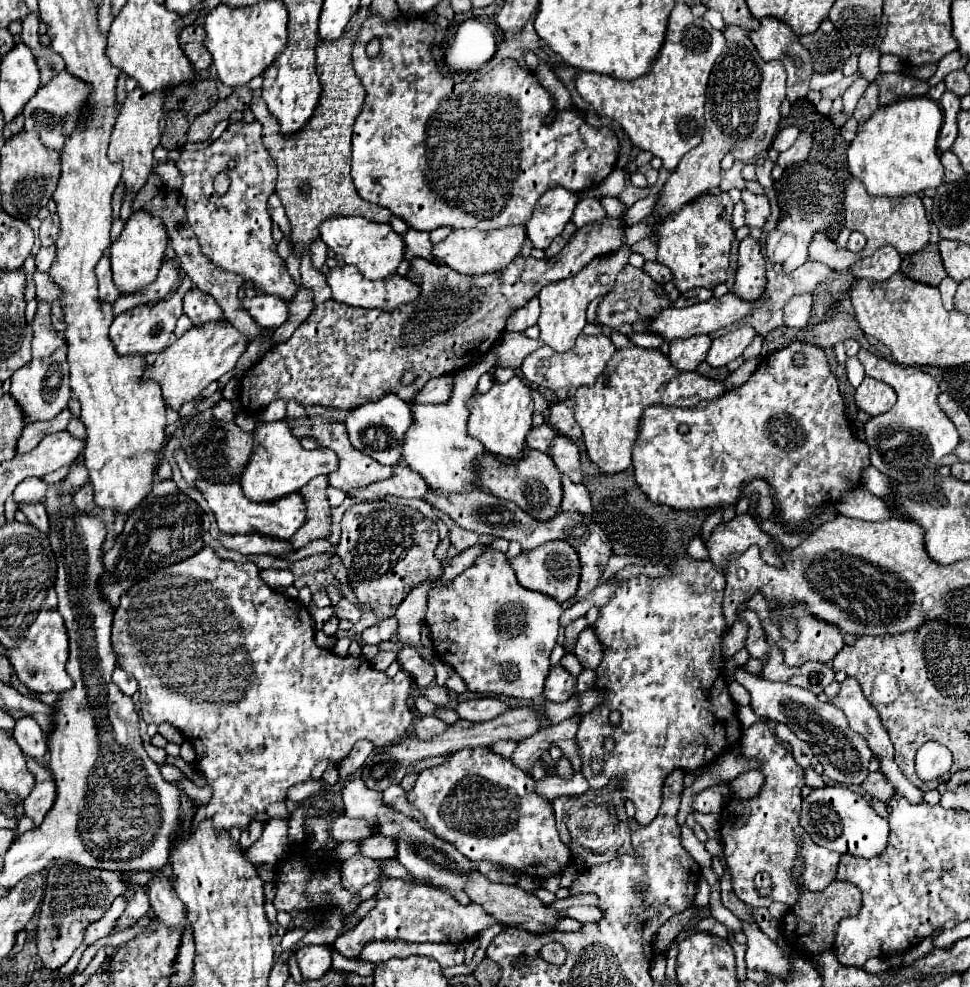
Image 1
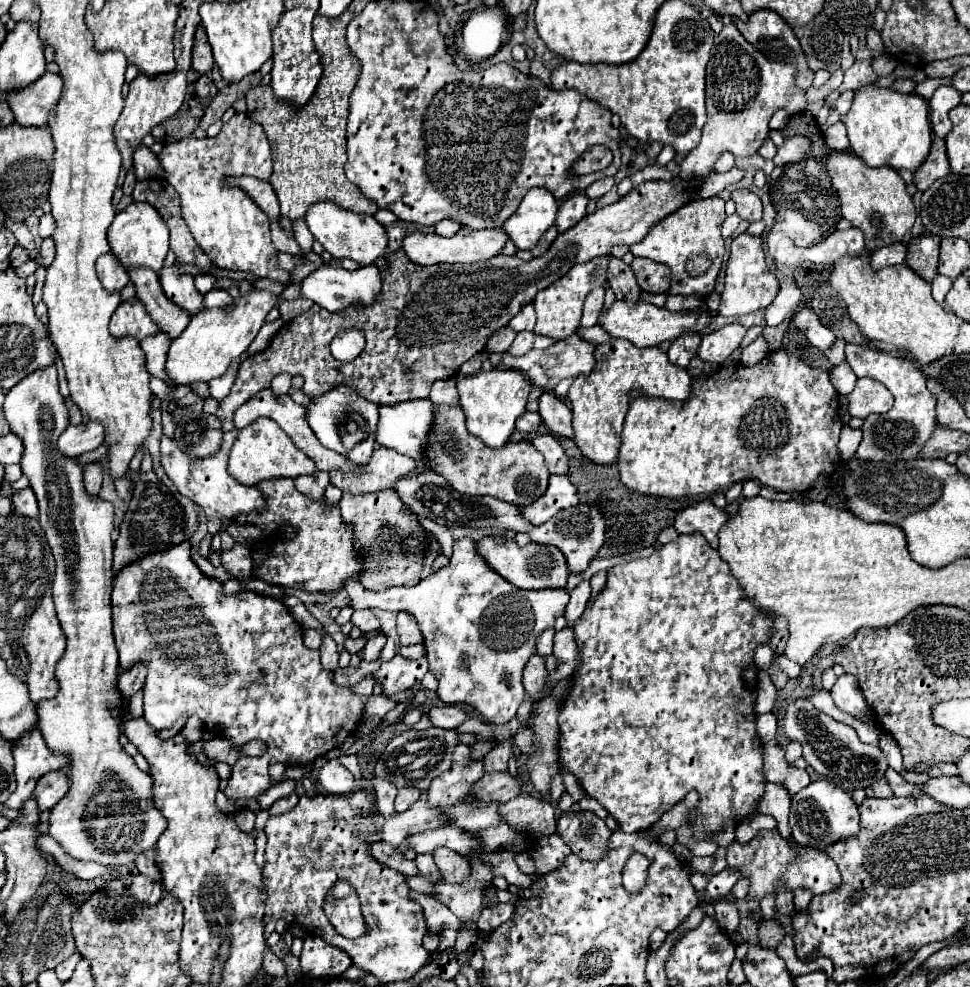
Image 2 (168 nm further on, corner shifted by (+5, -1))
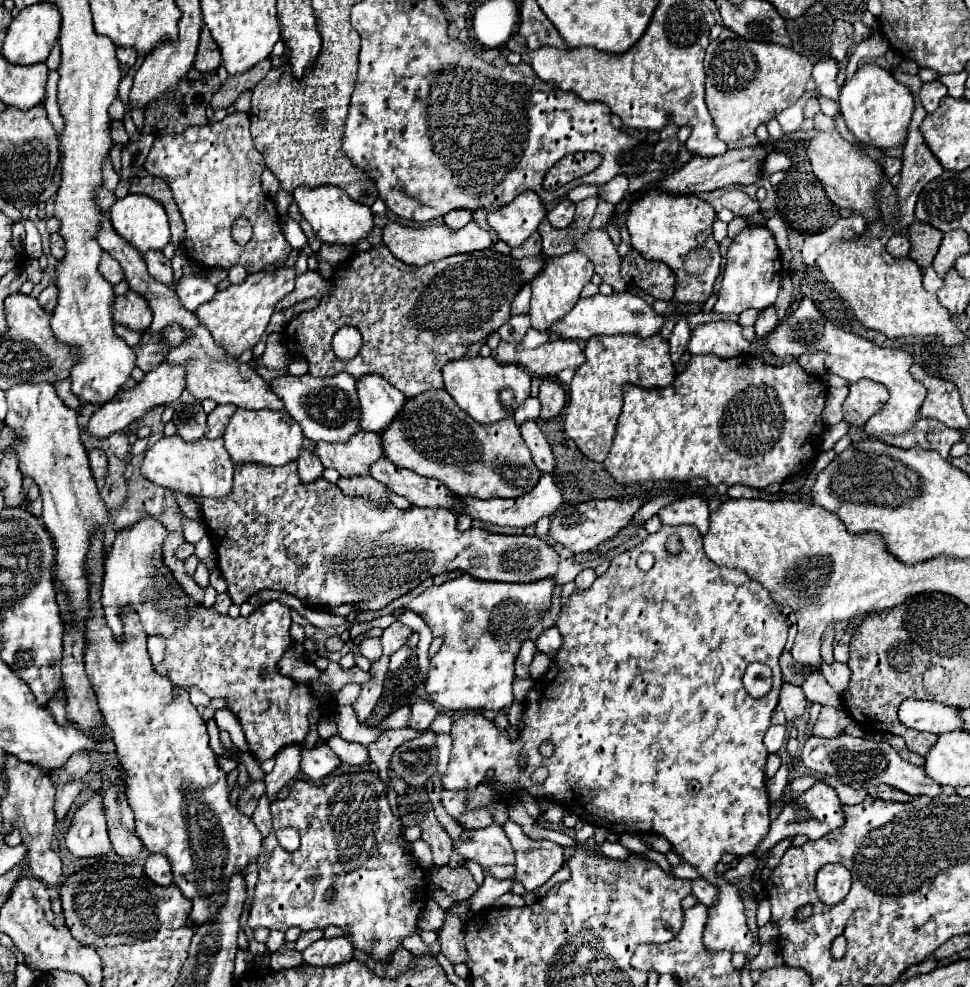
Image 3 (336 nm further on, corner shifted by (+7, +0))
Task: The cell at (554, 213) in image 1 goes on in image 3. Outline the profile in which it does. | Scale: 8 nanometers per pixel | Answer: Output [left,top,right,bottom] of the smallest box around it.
[488,191,546,247]

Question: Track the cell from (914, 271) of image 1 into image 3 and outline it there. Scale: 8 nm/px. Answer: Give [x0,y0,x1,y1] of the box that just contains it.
[908,221,942,269]

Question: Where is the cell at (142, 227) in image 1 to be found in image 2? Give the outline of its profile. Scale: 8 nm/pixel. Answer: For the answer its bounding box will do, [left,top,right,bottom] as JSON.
[108,202,168,272]

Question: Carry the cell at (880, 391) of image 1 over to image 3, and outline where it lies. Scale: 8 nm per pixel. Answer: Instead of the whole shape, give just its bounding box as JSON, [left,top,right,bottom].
[844,379,888,425]

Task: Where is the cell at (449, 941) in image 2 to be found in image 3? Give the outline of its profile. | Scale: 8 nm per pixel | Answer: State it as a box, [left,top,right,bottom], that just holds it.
[404,933,438,959]

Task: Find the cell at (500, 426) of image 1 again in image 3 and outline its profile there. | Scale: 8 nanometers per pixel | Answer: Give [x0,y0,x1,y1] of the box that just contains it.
[442,357,530,423]

